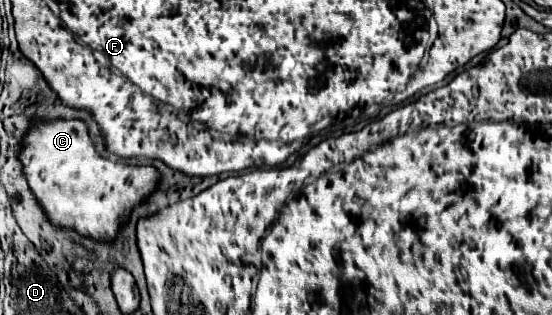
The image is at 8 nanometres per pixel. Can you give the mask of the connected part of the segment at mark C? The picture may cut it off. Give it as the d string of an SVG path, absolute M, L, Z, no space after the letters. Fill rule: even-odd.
M82 121L34 123L20 153L30 189L42 201L50 221L74 227L94 239L112 239L130 211L148 199L158 183L154 167L130 167L96 153Z

